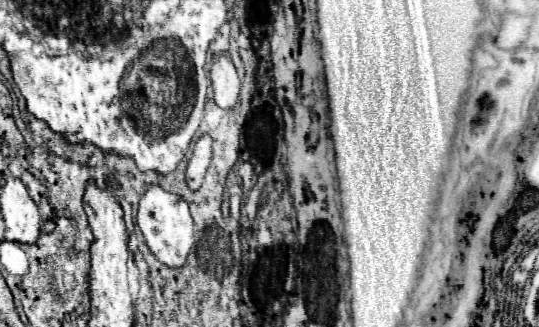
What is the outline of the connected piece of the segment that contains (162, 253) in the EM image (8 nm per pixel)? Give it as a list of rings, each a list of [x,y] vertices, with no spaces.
[[[150,184],[146,194],[140,200],[136,224],[142,230],[148,248],[154,252],[154,256],[160,262],[172,268],[178,268],[186,262],[186,256],[194,244],[194,224],[192,224],[192,216],[188,210],[188,202],[182,196],[166,192],[158,184]]]

